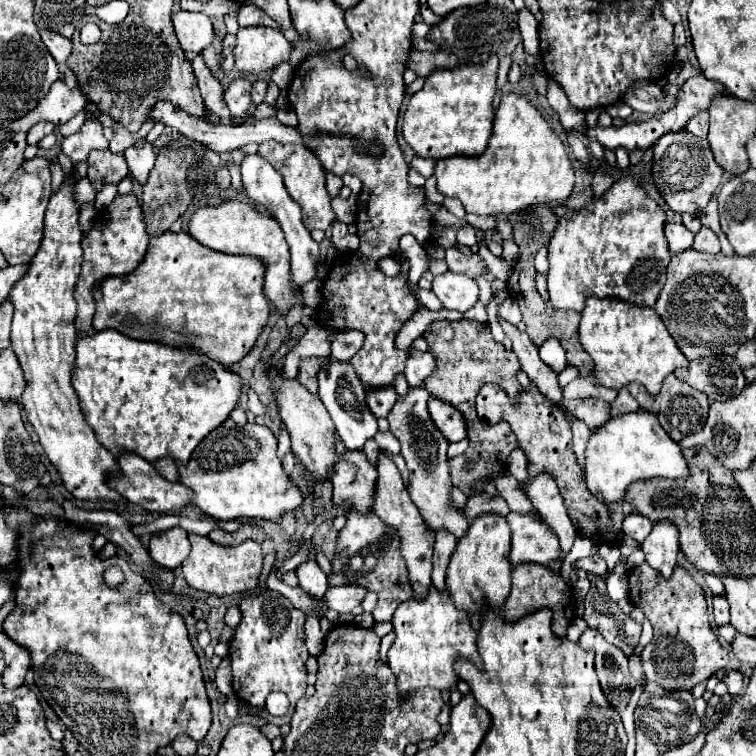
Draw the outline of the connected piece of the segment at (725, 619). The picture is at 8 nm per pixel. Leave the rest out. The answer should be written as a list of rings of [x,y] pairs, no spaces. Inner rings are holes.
[[[723,595],[713,597],[713,619],[717,625],[729,623],[729,605],[727,605],[727,599]]]

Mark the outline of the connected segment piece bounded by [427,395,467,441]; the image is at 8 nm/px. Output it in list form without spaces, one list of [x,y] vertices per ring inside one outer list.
[[[431,395],[427,407],[429,407],[429,415],[433,423],[445,435],[447,441],[461,441],[467,437],[465,419],[459,415],[459,411],[453,405],[447,405],[441,399]]]

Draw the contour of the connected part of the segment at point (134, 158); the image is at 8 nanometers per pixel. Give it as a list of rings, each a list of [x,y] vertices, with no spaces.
[[[141,139],[137,141],[133,147],[129,147],[125,153],[125,159],[127,159],[127,167],[129,167],[129,175],[139,183],[139,185],[145,185],[147,183],[147,177],[155,165],[155,153],[153,153],[153,147]]]

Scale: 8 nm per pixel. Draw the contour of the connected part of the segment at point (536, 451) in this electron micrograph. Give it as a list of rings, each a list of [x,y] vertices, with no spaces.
[[[492,383],[485,384],[477,396],[477,415],[483,423],[499,423],[507,421],[517,435],[519,449],[525,453],[529,461],[529,477],[539,473],[549,473],[557,481],[557,487],[561,491],[561,497],[565,501],[567,513],[581,537],[591,539],[595,545],[617,545],[621,541],[623,531],[621,523],[625,519],[623,505],[617,507],[605,507],[605,503],[599,503],[599,499],[585,487],[583,469],[577,463],[573,443],[571,443],[571,423],[567,423],[565,413],[549,399],[545,399],[535,385],[529,387],[529,391],[521,391],[519,403],[511,403],[504,391],[498,391],[498,386]]]

